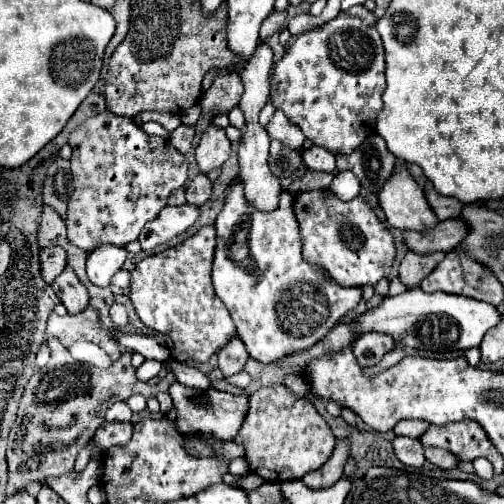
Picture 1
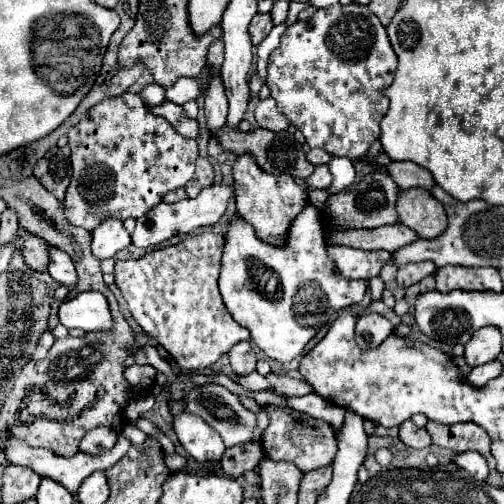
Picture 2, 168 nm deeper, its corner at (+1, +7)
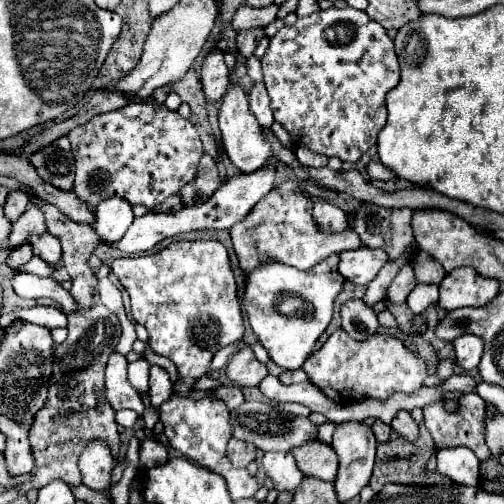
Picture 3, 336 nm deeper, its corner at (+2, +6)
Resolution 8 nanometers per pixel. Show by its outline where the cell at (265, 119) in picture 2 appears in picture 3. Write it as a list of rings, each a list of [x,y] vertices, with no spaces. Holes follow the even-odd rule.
[[[254,83],[252,91],[248,95],[250,99],[250,111],[256,115],[258,123],[266,129],[272,127],[274,117],[272,117],[272,109],[270,109],[270,97],[266,93],[266,87],[262,83]]]

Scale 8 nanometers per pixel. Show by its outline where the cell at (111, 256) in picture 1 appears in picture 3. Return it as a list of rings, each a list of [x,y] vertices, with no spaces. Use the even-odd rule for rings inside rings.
[[[118,197],[104,199],[98,209],[96,209],[96,221],[94,221],[94,231],[102,243],[114,245],[120,241],[124,231],[130,227],[134,221],[132,207]]]

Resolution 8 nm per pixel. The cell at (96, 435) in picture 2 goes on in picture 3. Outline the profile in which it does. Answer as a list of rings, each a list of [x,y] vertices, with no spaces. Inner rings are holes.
[[[90,441],[80,455],[82,483],[92,491],[104,491],[110,483],[114,457],[104,441]]]

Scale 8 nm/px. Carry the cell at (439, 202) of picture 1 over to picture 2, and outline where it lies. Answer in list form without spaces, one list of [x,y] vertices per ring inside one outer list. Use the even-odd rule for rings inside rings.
[[[391,162],[387,166],[387,174],[403,190],[405,188],[425,188],[425,190],[429,190],[435,184],[431,174],[425,168],[413,164],[413,162]]]

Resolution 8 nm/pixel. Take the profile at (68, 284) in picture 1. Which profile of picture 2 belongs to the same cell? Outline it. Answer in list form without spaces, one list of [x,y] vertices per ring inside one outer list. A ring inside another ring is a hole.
[[[49,246],[49,268],[47,270],[59,284],[67,288],[73,288],[77,284],[77,274],[75,274],[69,254],[55,246]]]

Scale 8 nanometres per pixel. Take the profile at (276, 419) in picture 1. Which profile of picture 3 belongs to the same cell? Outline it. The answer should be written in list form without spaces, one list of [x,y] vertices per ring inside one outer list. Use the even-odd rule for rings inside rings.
[[[316,439],[316,441],[304,443],[304,445],[290,449],[290,451],[296,457],[298,469],[304,475],[318,477],[324,481],[334,481],[336,471],[338,471],[338,457],[330,445]]]

